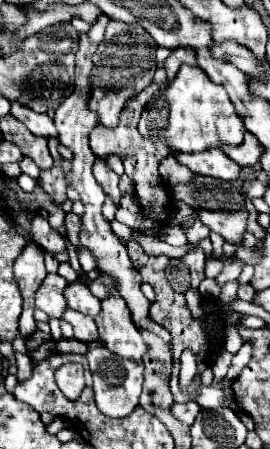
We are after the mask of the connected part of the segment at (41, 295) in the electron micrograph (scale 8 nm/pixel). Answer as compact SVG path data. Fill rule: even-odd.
M48 274L40 288L36 290L34 298L36 298L36 308L44 310L48 316L60 318L62 310L66 308L66 300L62 296L62 290L66 288L66 280L60 274Z

